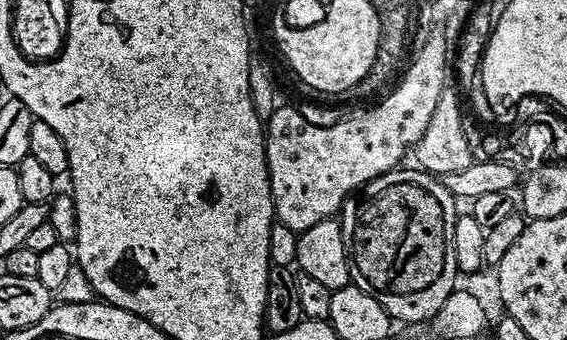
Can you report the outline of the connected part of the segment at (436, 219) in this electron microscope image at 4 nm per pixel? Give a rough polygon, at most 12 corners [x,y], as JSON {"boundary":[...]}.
{"boundary":[[428,171],[376,177],[351,268],[391,320],[422,323],[460,278],[456,196]]}

